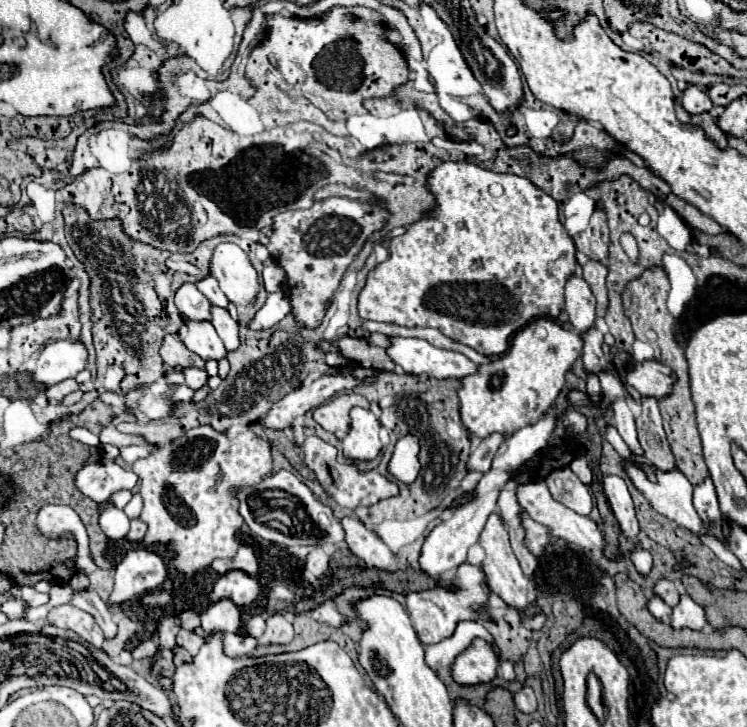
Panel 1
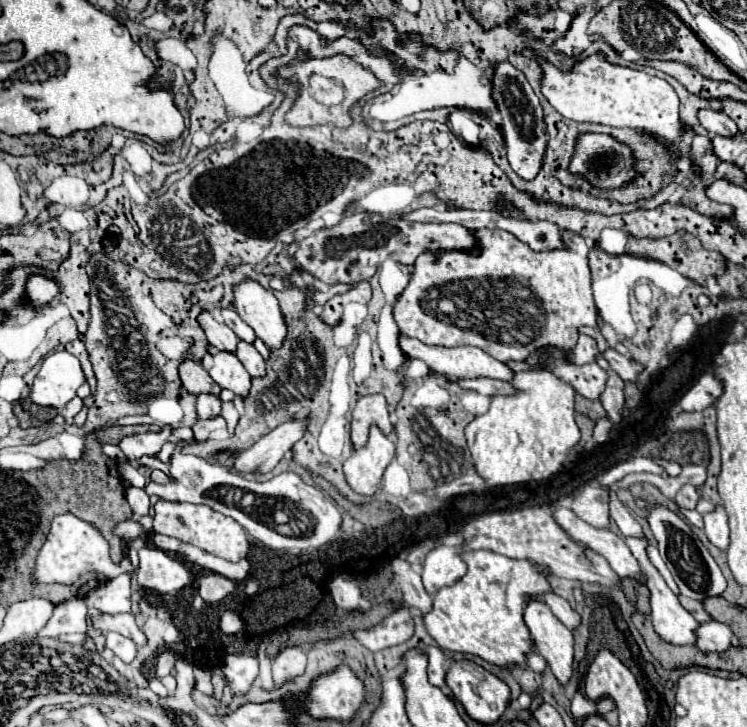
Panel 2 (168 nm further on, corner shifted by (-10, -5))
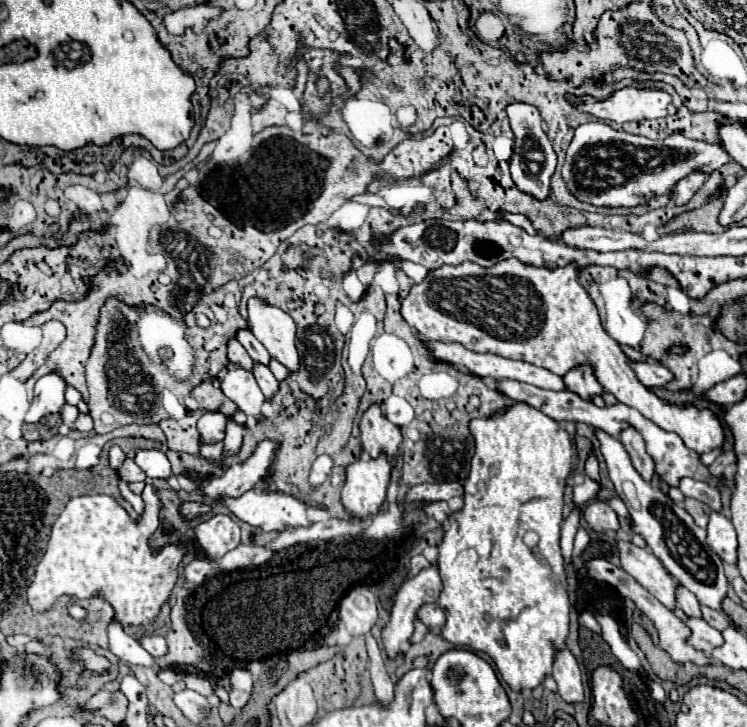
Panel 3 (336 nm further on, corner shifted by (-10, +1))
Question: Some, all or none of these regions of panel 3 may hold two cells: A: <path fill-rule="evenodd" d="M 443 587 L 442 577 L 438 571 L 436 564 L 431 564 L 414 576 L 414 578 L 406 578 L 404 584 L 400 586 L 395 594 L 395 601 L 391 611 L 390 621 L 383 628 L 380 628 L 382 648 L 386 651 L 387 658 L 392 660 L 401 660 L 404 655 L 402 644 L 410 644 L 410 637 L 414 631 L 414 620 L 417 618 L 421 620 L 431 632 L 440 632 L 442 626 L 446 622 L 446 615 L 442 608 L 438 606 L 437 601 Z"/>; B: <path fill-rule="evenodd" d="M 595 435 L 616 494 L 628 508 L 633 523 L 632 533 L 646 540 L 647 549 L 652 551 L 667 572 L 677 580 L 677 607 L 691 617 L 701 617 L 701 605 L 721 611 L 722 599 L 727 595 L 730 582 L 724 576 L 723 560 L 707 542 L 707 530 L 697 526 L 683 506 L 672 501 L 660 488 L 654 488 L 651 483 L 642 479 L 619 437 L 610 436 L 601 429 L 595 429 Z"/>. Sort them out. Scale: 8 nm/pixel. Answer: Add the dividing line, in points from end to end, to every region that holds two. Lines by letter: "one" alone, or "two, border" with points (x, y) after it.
A: two, border (436, 603), (424, 603), (416, 611), (416, 617)
B: two, border (677, 583), (683, 585), (701, 604)

